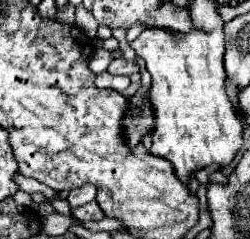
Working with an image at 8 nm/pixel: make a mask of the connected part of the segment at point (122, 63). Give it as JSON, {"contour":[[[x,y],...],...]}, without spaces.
{"contour":[[[115,58],[111,64],[109,64],[109,68],[107,68],[107,72],[111,72],[111,74],[133,74],[133,72],[139,72],[139,66],[135,64],[135,62],[127,62],[125,58]]]}

